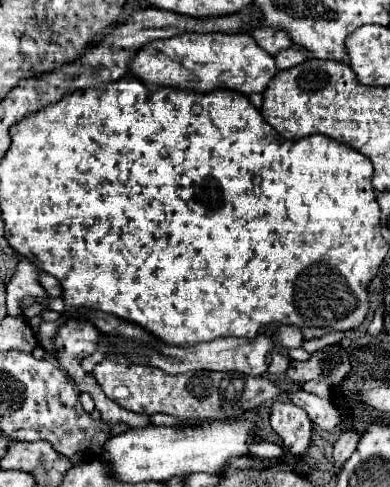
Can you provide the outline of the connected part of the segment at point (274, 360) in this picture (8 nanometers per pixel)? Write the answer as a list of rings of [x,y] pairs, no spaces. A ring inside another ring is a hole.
[[[271,351],[271,359],[267,372],[271,374],[285,373],[289,367],[289,358],[279,354],[279,351]]]

